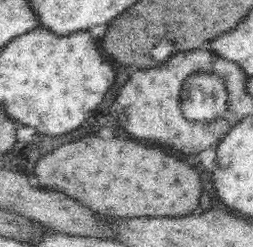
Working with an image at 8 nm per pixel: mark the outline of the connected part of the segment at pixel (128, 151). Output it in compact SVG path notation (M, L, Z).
M82 137L74 143L64 143L56 151L44 155L36 163L36 171L39 187L44 190L66 191L66 195L78 199L86 207L90 207L96 213L108 215L108 217L184 217L190 215L200 205L200 177L196 169L186 165L184 161L174 159L172 155L166 155L160 149L144 147L140 143L130 143L120 137L114 137L110 141L98 139L98 137Z

